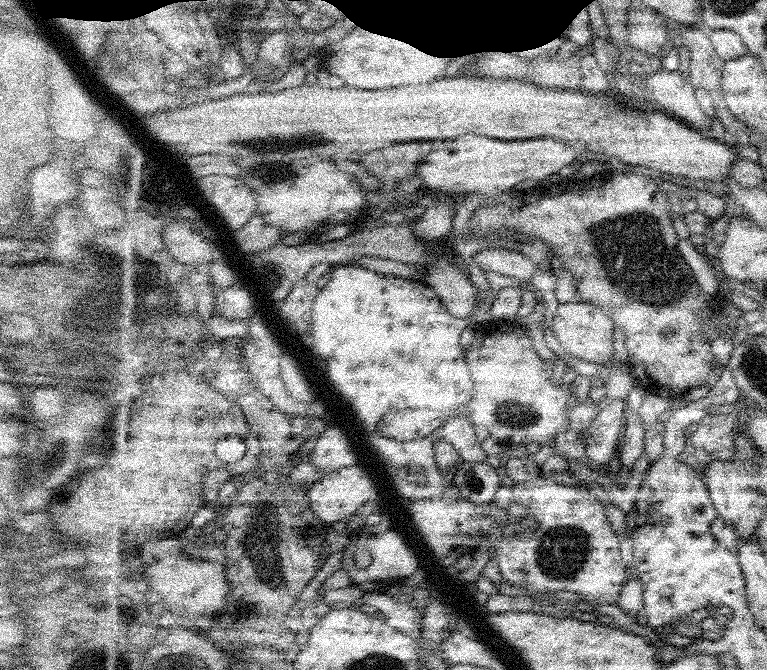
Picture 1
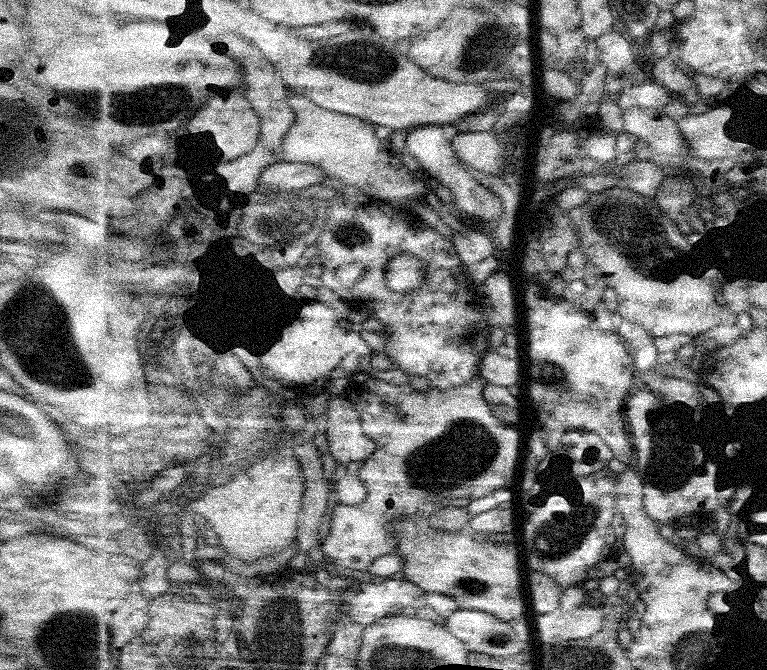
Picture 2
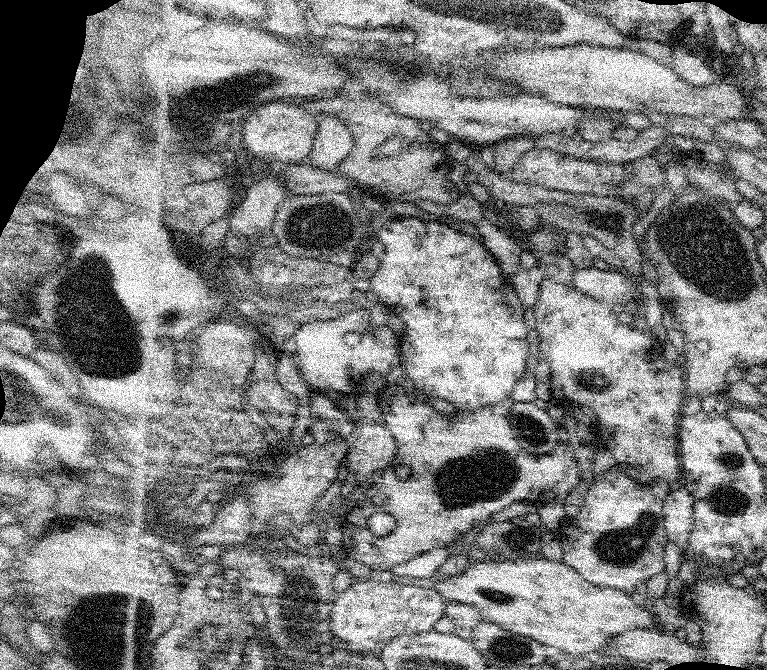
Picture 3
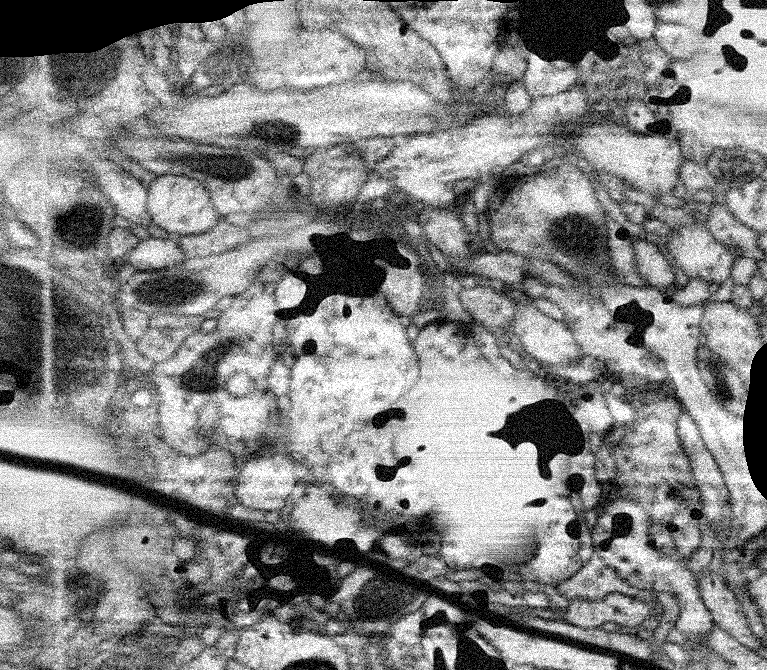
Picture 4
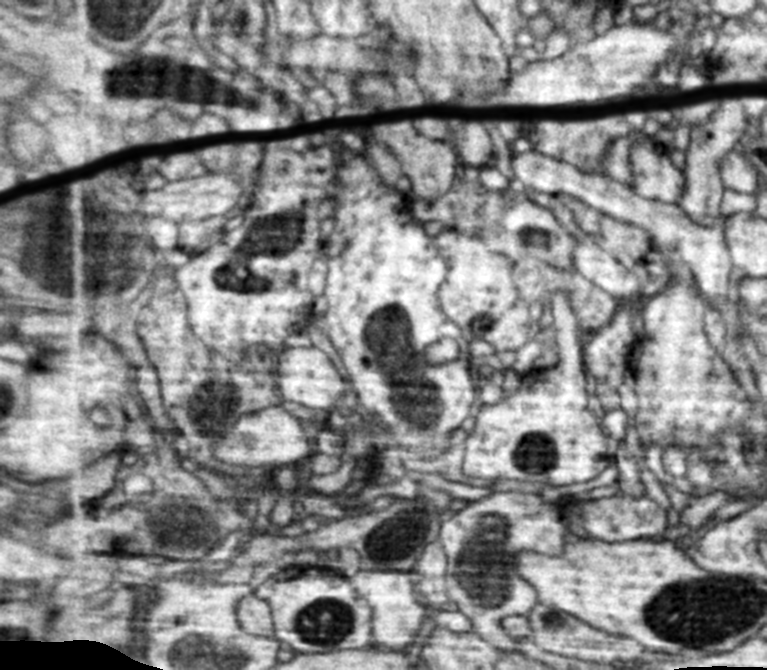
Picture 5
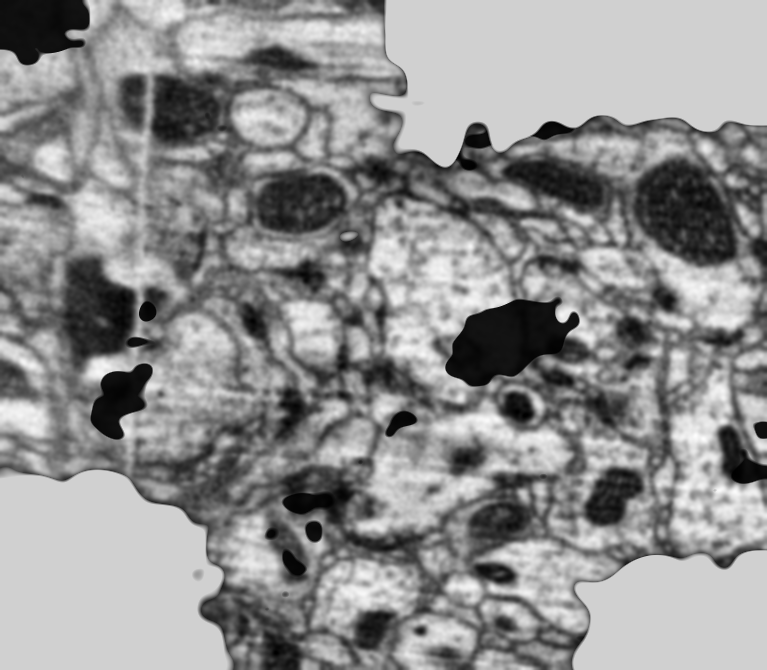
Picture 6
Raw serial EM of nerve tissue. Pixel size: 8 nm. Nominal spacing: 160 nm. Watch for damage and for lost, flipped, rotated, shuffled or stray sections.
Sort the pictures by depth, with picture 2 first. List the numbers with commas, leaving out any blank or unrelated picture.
2, 3, 6, 1, 4, 5

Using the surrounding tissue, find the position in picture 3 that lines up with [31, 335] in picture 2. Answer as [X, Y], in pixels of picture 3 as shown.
[79, 320]

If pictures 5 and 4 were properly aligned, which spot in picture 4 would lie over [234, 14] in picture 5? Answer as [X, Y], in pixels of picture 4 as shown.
[197, 84]

